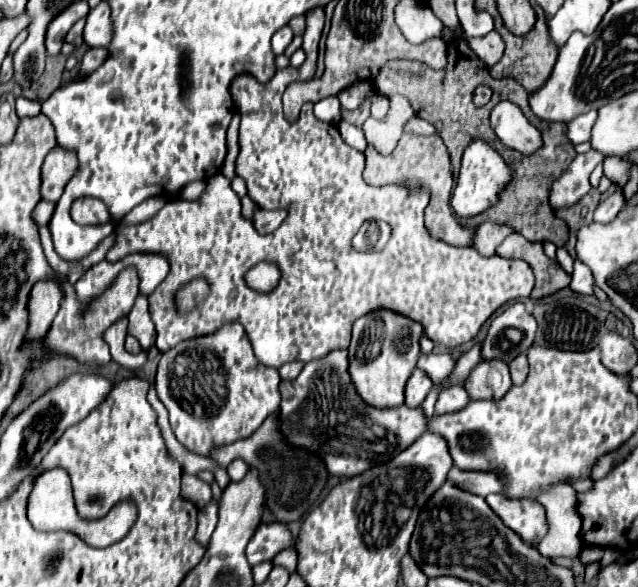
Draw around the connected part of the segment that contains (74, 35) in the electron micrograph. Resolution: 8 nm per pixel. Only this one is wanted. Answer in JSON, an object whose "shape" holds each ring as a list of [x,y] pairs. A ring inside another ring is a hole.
{"shape":[[[78,20],[70,30],[68,30],[68,34],[64,36],[64,42],[68,42],[68,44],[74,44],[76,48],[84,42],[82,40],[82,28],[84,28],[84,20]]]}

